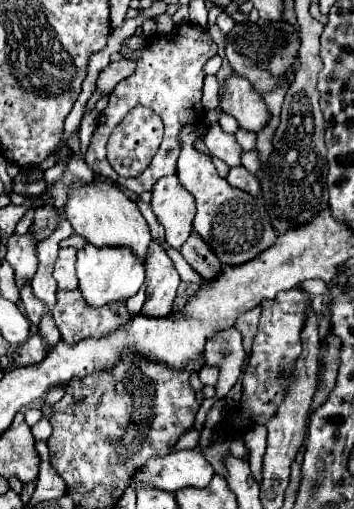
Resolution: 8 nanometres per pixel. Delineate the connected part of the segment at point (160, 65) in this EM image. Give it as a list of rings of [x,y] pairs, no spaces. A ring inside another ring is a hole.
[[[182,23],[182,25],[176,25],[174,31],[170,31],[166,35],[150,37],[148,47],[144,47],[140,51],[142,55],[136,59],[134,73],[116,85],[116,89],[108,97],[108,107],[100,113],[98,127],[96,127],[94,135],[92,135],[92,141],[90,141],[88,153],[86,153],[88,167],[94,173],[124,185],[126,189],[134,191],[136,195],[140,195],[144,191],[150,191],[152,185],[160,177],[164,177],[168,173],[174,173],[176,171],[176,157],[180,155],[180,143],[178,143],[180,125],[196,123],[200,119],[200,113],[204,113],[202,103],[200,103],[200,99],[202,99],[202,83],[204,83],[202,67],[210,57],[216,55],[216,49],[218,47],[212,41],[208,29],[200,27],[200,25],[194,25],[194,23]],[[136,105],[144,105],[144,107],[150,107],[156,113],[160,113],[162,123],[164,123],[164,139],[162,139],[162,145],[158,149],[158,153],[150,161],[148,169],[136,179],[126,179],[126,177],[120,177],[110,167],[110,163],[106,159],[106,141],[108,141],[112,129]]]

